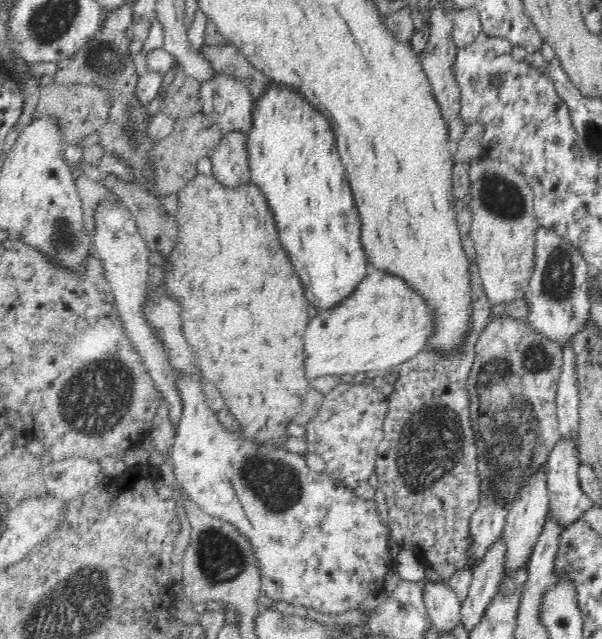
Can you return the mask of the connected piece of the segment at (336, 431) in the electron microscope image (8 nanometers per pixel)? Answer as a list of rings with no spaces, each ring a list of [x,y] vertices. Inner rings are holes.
[[[340,381],[332,391],[324,394],[322,406],[311,423],[305,425],[306,452],[316,453],[326,463],[325,472],[329,477],[338,479],[349,488],[356,488],[359,483],[367,482],[375,472],[377,448],[384,436],[384,422],[388,411],[388,397],[372,384],[363,382]],[[371,395],[371,399],[363,397]]]

